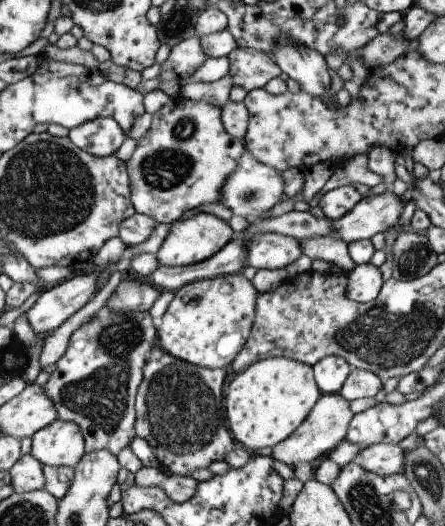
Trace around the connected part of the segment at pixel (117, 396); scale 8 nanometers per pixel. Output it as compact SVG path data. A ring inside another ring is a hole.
M106 306L101 307L70 334L64 355L55 363L56 369L49 373L48 380L43 384L45 394L56 408L57 419L74 422L79 427L85 453L107 449L116 456L135 436L133 403L142 379L142 366L146 363L149 348L156 342L156 325L152 324L156 321L148 313L111 312Z

